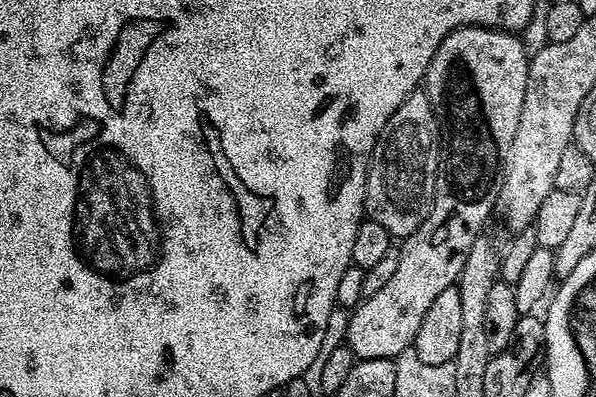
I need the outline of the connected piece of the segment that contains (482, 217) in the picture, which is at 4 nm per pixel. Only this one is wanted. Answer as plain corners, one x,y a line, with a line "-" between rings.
464,25
439,43
423,82
423,92
435,111
439,130
440,153
431,211
419,228
404,238
402,245
405,246
400,246
399,263
390,281
348,314
344,344
349,346
354,358
363,361
395,359
416,342
419,327
423,327
423,315
427,315
432,301
447,291
447,287
456,285
463,263
467,263
471,243
482,236
484,229
481,228
495,213
507,151
511,151
511,139
519,128
519,111
523,111
530,60
524,40
516,32
489,29
485,25

